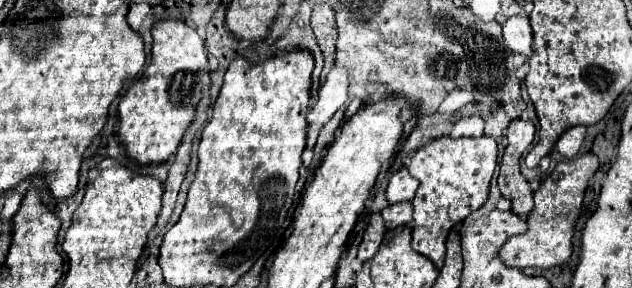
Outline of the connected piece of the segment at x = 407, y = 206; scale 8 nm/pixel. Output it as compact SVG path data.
M398 202L390 204L388 208L382 210L384 222L388 230L394 230L396 226L404 226L412 222L412 202Z

